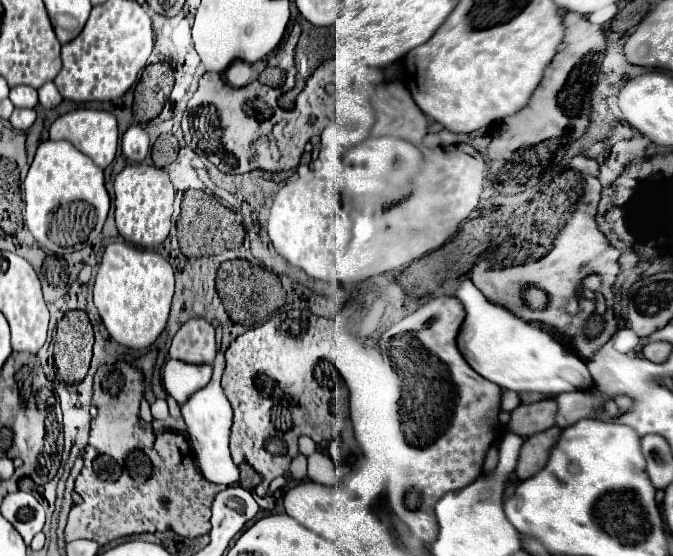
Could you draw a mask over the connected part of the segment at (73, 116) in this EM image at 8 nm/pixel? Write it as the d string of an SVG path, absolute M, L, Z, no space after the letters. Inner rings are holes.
M77 109L71 113L61 115L49 129L51 139L65 139L69 143L73 143L81 153L85 153L87 157L91 157L95 161L95 165L99 165L101 169L105 169L107 165L113 163L115 153L117 153L117 141L119 141L119 133L117 133L117 119L107 113L107 111L99 111L99 109Z

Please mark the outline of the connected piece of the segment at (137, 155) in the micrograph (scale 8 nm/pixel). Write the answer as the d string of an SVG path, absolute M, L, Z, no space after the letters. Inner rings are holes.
M131 125L121 139L121 151L131 163L141 163L147 157L149 147L151 147L149 135L139 125Z

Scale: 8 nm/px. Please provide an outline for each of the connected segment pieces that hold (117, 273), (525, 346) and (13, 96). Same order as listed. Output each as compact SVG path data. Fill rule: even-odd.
M121 241L111 243L97 271L93 297L109 335L125 347L145 349L155 343L165 329L173 297L173 267L155 251Z
M471 279L461 281L455 297L465 305L467 311L457 345L465 361L481 377L497 383L503 389L517 393L541 393L545 397L555 397L569 391L587 391L593 385L589 383L589 369L583 359L567 351L551 333L485 299L485 295L473 285Z
M17 85L11 89L9 99L13 101L15 107L35 107L37 101L37 91L31 89L29 85Z

